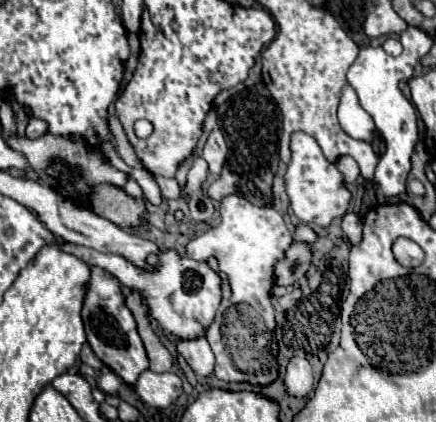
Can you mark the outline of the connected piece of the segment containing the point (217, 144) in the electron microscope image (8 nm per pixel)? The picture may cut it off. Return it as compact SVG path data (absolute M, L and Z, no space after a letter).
M215 129L207 137L207 143L205 143L205 149L203 149L203 155L201 155L209 163L209 171L213 175L219 175L221 173L223 163L225 163L225 155L227 155L227 143L225 143L221 131Z

